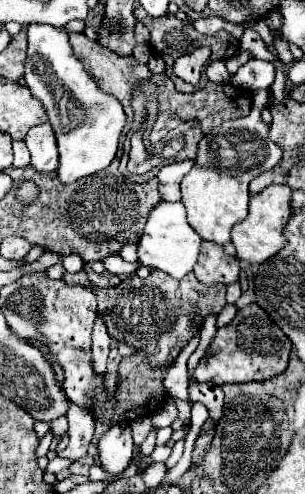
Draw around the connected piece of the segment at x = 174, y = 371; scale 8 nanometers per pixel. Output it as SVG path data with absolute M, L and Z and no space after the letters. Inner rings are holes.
M199 336L193 338L193 342L189 342L189 350L185 350L185 354L181 354L181 358L175 360L175 364L169 366L169 370L163 374L163 388L167 390L169 396L175 396L179 400L187 400L189 392L189 380L187 380L187 358L193 354L193 350L199 344Z

